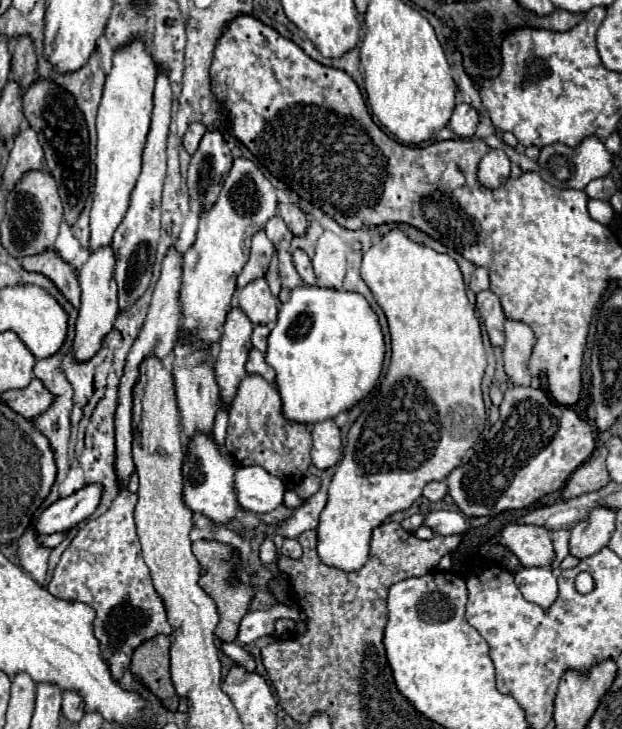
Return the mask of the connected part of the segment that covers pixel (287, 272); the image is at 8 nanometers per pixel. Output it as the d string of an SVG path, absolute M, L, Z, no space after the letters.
M278 248L278 260L280 260L280 280L284 288L296 288L302 284L302 278L298 276L294 264L292 264L292 254L284 248Z

